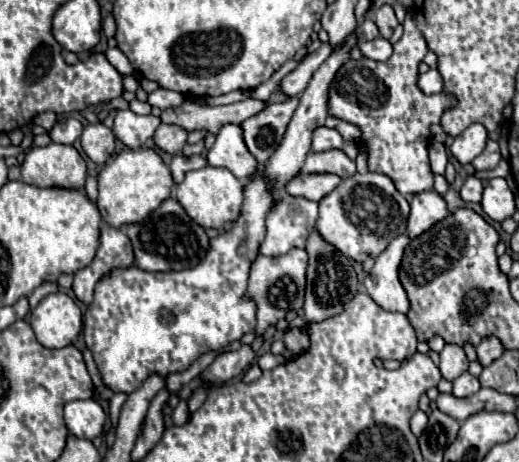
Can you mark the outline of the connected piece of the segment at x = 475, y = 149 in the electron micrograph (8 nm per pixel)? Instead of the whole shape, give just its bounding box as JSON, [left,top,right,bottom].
[450,123,488,165]

